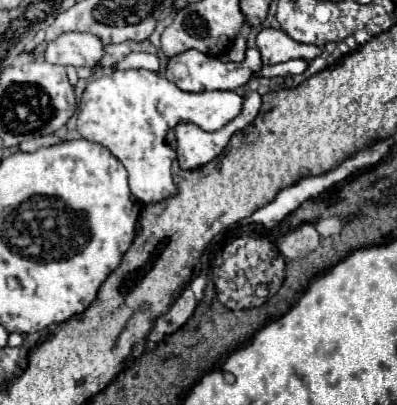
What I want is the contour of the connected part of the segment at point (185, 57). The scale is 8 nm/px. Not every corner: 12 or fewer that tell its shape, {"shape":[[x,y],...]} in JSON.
{"shape":[[248,48],[239,63],[187,49],[165,77],[181,91],[235,91],[261,71]]}

